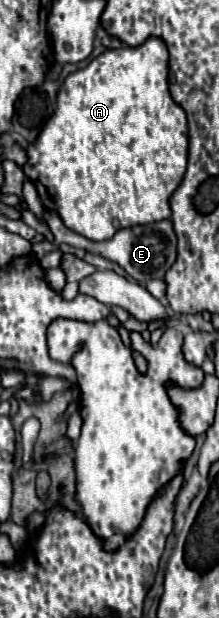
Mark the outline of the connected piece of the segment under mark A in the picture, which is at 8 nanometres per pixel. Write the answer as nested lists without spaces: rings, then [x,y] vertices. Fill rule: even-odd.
[[[149,37],[143,45],[137,47],[121,47],[121,49],[107,49],[105,53],[101,53],[99,57],[95,57],[85,69],[79,69],[75,73],[71,73],[59,95],[57,95],[57,111],[53,113],[53,117],[47,121],[47,125],[43,127],[43,131],[39,133],[35,145],[27,147],[27,155],[29,161],[27,165],[23,165],[25,175],[35,183],[37,191],[39,191],[39,199],[43,201],[43,205],[47,209],[53,209],[61,215],[63,223],[91,239],[91,241],[105,241],[111,239],[119,229],[123,227],[133,227],[133,225],[145,225],[145,223],[153,223],[153,221],[161,221],[161,219],[169,219],[171,217],[171,207],[169,207],[169,197],[171,193],[179,187],[183,175],[185,175],[185,165],[188,163],[188,122],[185,111],[173,103],[173,97],[169,95],[169,53],[167,53],[167,45],[163,39],[157,37]]]

